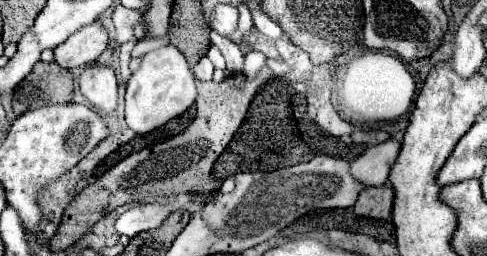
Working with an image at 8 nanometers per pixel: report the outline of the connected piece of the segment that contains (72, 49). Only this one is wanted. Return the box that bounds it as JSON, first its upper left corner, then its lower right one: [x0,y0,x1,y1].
[54,21,108,69]

